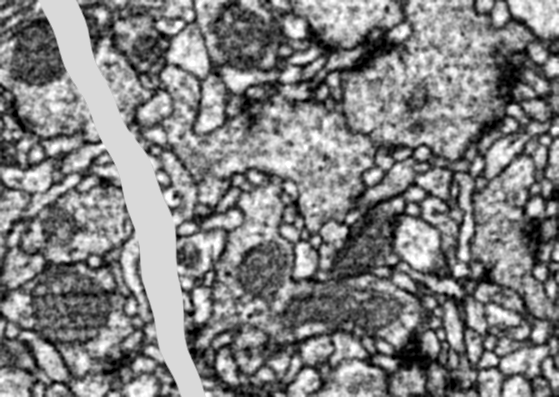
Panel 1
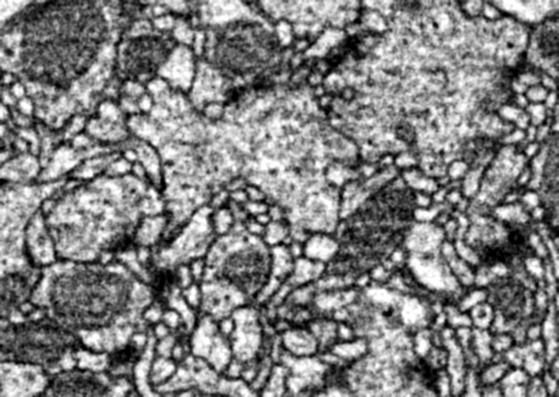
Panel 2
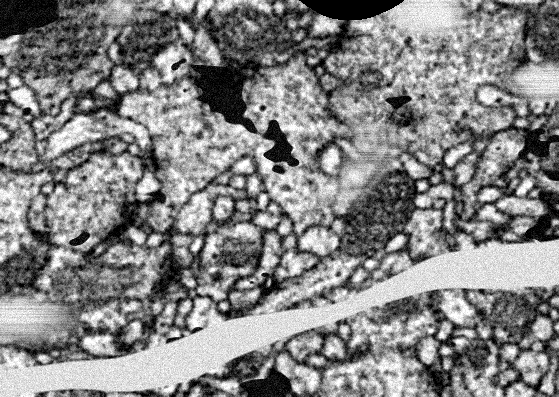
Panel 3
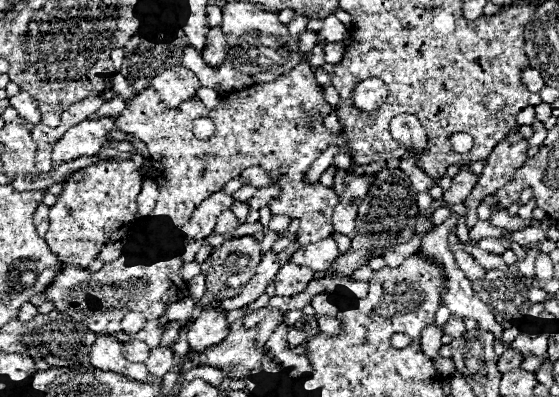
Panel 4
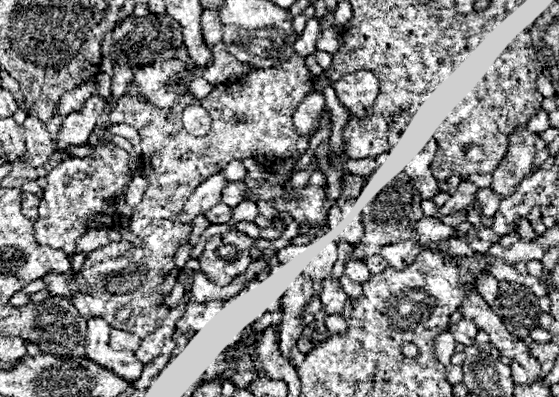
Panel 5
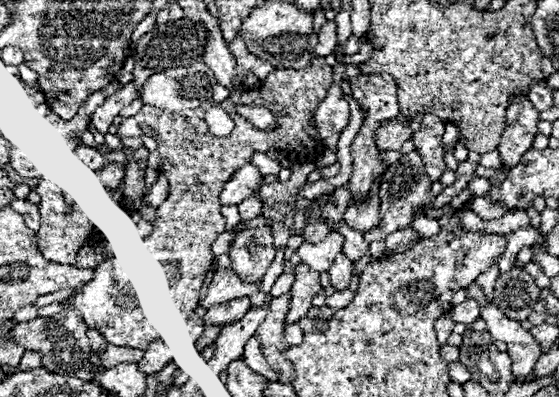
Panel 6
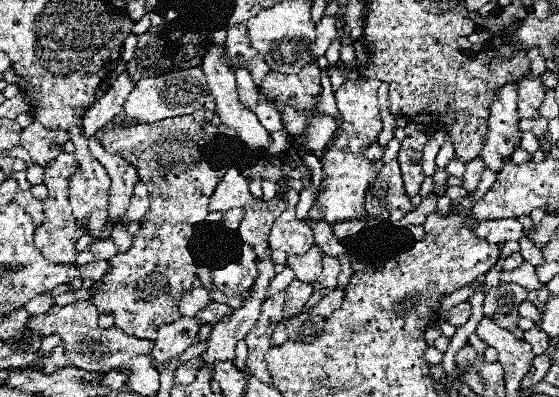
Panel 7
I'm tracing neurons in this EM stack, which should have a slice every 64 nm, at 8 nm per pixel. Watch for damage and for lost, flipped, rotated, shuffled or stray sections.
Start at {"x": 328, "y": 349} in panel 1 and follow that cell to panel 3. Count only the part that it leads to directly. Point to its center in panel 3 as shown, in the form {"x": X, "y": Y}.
{"x": 304, "y": 344}

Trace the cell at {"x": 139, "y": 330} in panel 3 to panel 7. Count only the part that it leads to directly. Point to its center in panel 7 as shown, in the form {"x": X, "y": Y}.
{"x": 94, "y": 349}

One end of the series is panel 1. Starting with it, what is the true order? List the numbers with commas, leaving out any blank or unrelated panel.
1, 2, 3, 4, 5, 6, 7

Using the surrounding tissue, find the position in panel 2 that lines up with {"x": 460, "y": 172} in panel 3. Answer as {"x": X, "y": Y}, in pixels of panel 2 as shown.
{"x": 463, "y": 186}

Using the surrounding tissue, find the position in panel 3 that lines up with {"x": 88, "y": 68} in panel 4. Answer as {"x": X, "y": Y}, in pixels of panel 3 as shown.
{"x": 86, "y": 60}

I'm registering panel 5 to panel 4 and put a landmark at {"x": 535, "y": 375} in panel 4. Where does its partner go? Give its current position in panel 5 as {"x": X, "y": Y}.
{"x": 547, "y": 386}

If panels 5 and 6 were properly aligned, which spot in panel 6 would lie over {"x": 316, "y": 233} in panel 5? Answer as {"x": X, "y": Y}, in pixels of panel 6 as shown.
{"x": 333, "y": 226}

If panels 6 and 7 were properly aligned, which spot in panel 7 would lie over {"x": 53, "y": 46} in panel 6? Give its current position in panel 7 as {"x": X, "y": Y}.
{"x": 42, "y": 53}

